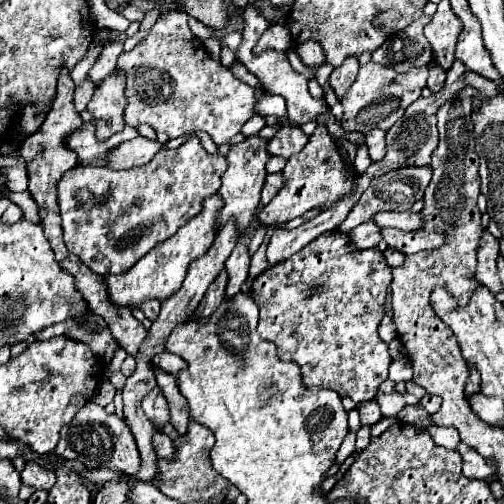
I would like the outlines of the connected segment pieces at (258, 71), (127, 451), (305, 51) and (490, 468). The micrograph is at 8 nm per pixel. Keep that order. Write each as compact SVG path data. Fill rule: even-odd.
M265 50L263 54L255 56L251 62L249 62L249 70L263 82L265 90L269 94L281 94L285 100L287 100L287 118L295 124L305 124L309 120L317 120L321 114L327 114L331 112L331 108L327 106L325 100L315 100L315 98L321 98L323 96L323 88L319 86L319 82L315 78L309 80L309 90L307 90L307 78L303 74L297 74L291 64L289 63L285 52L279 52L275 50ZM311 94L313 98L311 98Z
M87 402L73 418L73 422L65 424L61 428L61 440L55 448L55 452L65 460L79 460L87 470L95 468L113 468L117 472L135 474L139 470L139 454L137 444L133 442L133 434L129 426L117 416L107 414L105 408Z
M309 40L309 42L305 42L305 44L299 44L299 46L295 46L295 52L301 56L303 64L305 64L307 68L311 68L313 72L315 72L319 66L325 64L325 50L323 50L323 46L321 46L319 42Z
M459 442L457 452L463 456L463 474L467 478L477 478L485 482L497 480L497 466L493 464L493 460L483 458L477 450L473 450L473 446Z

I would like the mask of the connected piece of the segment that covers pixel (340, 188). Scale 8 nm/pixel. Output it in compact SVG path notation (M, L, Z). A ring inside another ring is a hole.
M319 124L317 130L311 134L307 146L289 158L283 174L285 174L285 188L281 190L281 194L277 194L277 198L273 198L257 214L257 222L265 228L275 226L275 224L283 226L289 220L303 216L307 210L313 210L313 208L327 210L329 206L337 204L339 198L349 194L351 182L353 182L347 178L347 166L343 164L337 144L329 136L325 124Z

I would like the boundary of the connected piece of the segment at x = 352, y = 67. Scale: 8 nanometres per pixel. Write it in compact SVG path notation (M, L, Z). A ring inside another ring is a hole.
M349 56L339 68L333 70L333 74L329 76L329 84L335 90L337 98L341 98L349 90L349 86L355 82L357 72L359 72L359 60L355 56Z

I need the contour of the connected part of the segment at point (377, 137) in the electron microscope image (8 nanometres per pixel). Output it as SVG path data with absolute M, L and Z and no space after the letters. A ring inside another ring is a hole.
M371 130L367 136L367 148L371 162L379 162L385 158L385 130Z

